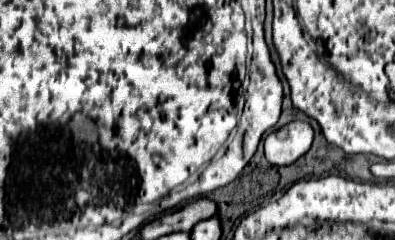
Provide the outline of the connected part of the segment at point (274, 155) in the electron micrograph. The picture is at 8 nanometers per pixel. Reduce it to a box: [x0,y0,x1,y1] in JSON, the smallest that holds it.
[264,120,312,166]

